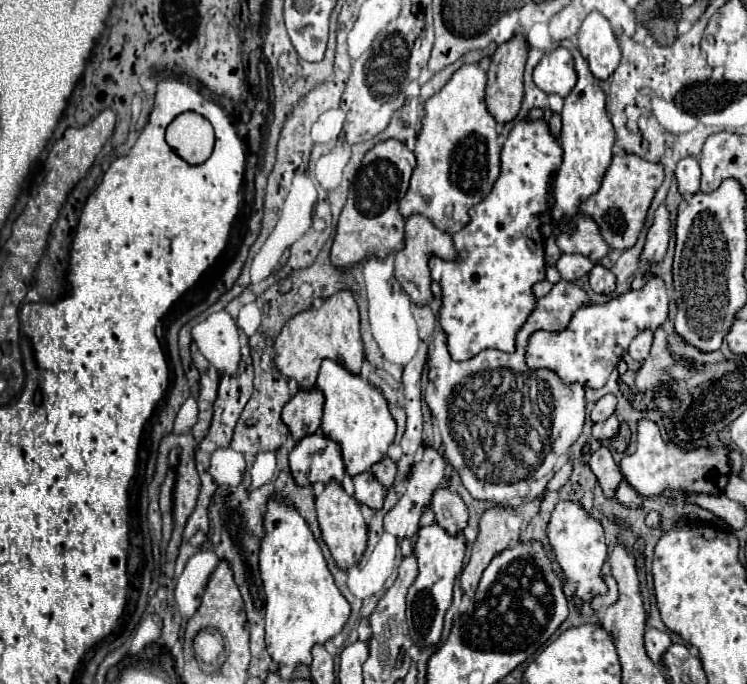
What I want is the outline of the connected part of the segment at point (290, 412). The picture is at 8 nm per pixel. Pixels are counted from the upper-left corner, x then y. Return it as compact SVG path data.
M317 387L299 389L283 407L283 421L299 441L309 433L315 433L323 417L323 393Z

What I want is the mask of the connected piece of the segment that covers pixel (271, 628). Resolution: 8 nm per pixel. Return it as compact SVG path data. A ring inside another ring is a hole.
M271 495L263 517L265 537L259 547L259 571L265 589L267 651L281 667L309 665L311 647L335 637L349 619L349 603L337 589L327 561L307 521L281 495Z

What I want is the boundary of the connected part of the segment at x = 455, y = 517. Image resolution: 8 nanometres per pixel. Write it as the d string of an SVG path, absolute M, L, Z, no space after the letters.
M439 487L433 493L431 509L435 513L435 521L449 533L457 533L467 527L467 507L459 493L449 491L447 487Z

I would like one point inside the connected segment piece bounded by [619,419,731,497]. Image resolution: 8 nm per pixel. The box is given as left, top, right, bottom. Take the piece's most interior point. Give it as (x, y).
(656, 467)

